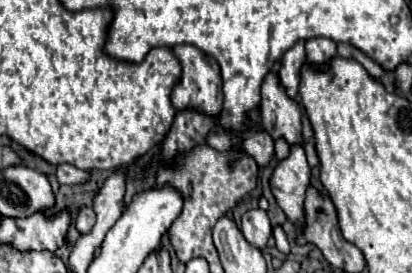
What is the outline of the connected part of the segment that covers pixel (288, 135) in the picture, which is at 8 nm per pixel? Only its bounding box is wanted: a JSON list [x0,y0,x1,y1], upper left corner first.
[260,72,302,146]

